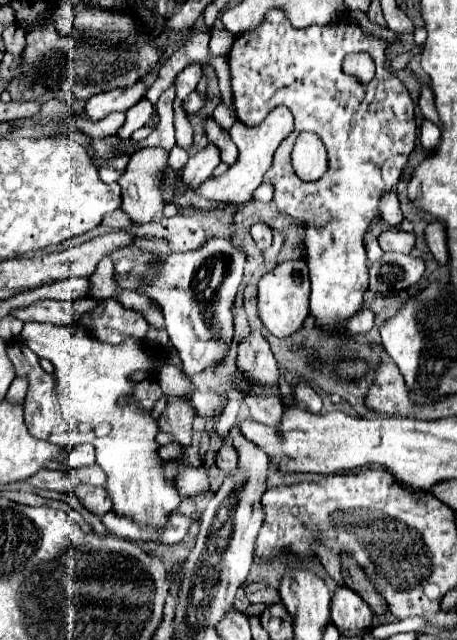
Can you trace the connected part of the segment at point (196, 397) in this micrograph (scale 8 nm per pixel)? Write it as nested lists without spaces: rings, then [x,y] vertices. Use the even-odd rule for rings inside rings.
[[[195,391],[193,397],[191,397],[191,403],[197,411],[197,415],[205,421],[205,423],[217,423],[217,417],[215,413],[225,405],[225,399],[213,391],[207,391],[207,393],[199,393]]]

